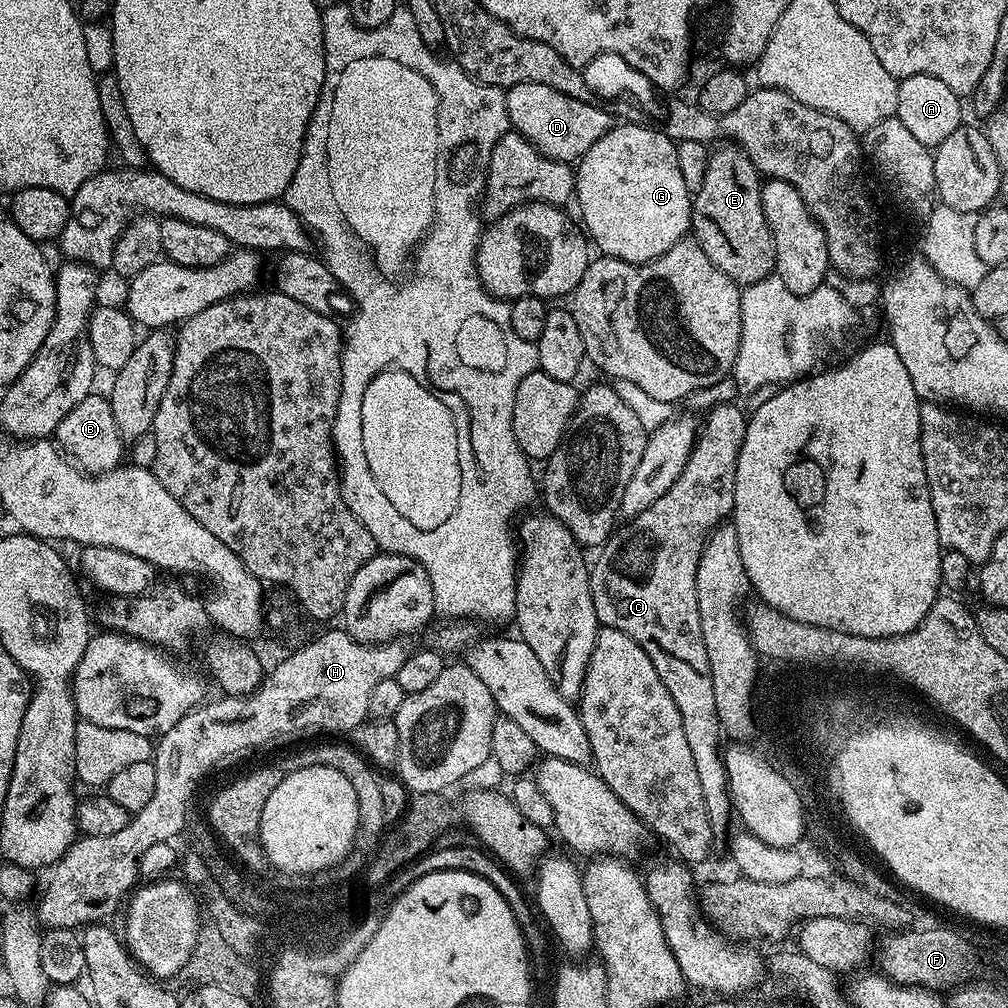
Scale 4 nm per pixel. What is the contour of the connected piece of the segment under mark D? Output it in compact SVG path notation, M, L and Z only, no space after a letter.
M522 82L507 89L506 110L509 125L519 136L530 141L543 156L552 160L578 162L614 126L613 117L607 116L598 106L586 106L578 98L566 98L550 86L538 86L538 82Z

